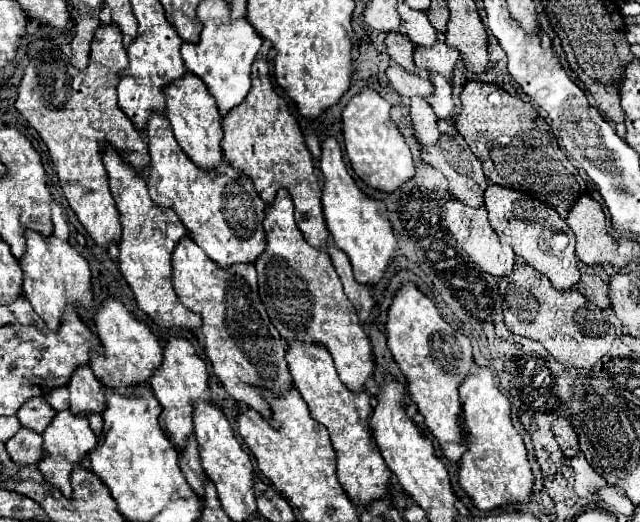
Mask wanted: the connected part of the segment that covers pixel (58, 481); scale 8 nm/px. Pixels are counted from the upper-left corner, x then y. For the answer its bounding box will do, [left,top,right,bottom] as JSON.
[37,411,97,499]

